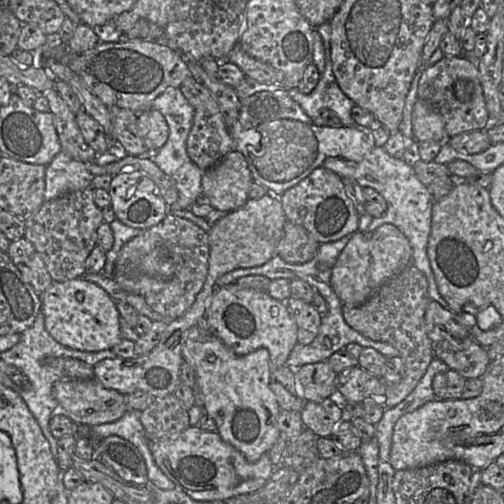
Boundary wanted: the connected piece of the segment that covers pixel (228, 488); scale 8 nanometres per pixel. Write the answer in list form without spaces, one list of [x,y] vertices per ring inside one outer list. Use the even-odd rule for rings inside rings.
[[[190,425],[176,438],[164,441],[149,441],[149,448],[156,464],[174,482],[176,488],[199,501],[225,500],[236,495],[255,492],[266,484],[275,469],[268,453],[263,454],[255,462],[249,462],[240,451],[225,442],[217,431],[206,431],[199,426]]]

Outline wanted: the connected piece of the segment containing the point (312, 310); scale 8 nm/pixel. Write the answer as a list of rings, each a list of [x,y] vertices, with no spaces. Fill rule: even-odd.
[[[290,296],[286,306],[297,324],[297,341],[300,344],[308,345],[317,336],[322,322],[322,315],[312,303]]]

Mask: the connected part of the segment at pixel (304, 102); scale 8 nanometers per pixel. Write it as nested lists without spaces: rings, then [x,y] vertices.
[[[330,21],[316,27],[324,45],[325,67],[315,88],[309,94],[301,93],[297,87],[288,90],[289,97],[302,108],[310,118],[318,116],[322,108],[333,111],[343,127],[356,128],[370,134],[370,128],[358,125],[351,116],[355,103],[340,89],[332,70]]]

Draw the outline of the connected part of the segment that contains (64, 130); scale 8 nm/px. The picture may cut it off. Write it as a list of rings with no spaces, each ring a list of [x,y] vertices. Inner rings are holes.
[[[54,88],[41,92],[49,103],[61,149],[83,163],[95,161],[97,152],[86,143],[76,122],[75,114]]]

